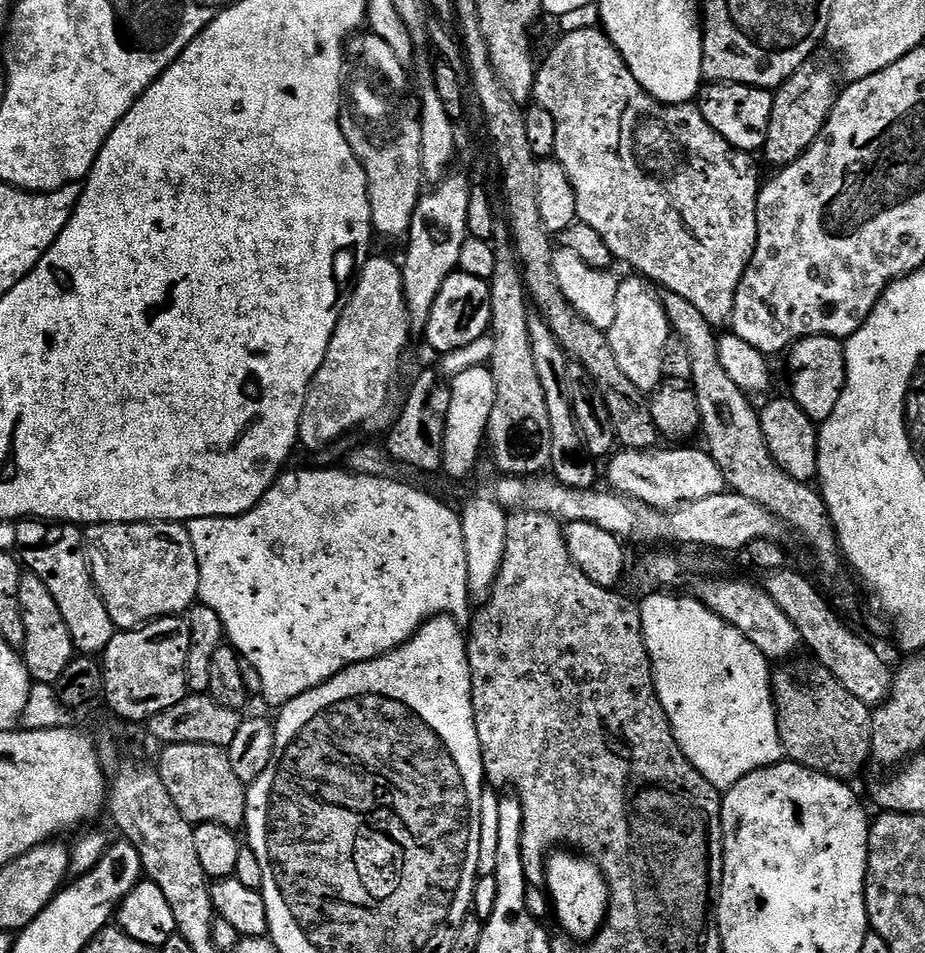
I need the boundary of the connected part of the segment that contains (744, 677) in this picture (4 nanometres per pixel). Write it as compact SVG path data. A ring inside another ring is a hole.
M648 594L640 604L640 617L642 618L642 632L644 644L648 647L648 656L652 659L652 681L656 683L656 696L662 702L662 710L672 727L674 738L686 754L686 758L717 790L733 788L748 772L757 772L760 768L768 768L772 764L779 764L785 759L784 748L780 744L780 735L776 725L776 705L772 702L772 682L770 679L770 661L762 655L754 642L750 642L734 626L730 626L721 616L710 611L698 598L688 596L664 596L668 594Z

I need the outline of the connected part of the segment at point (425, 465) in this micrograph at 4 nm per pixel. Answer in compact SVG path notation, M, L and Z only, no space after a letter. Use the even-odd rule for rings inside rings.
M428 368L416 376L404 410L388 432L386 451L397 465L413 468L416 472L440 472L444 466L444 435L450 410L451 383L440 370Z

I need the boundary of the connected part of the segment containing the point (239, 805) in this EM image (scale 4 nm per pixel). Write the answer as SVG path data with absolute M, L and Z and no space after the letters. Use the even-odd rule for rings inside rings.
M169 744L163 749L158 763L158 771L162 778L162 786L166 786L170 798L174 798L174 806L193 826L197 824L217 824L233 830L245 827L244 819L248 813L248 793L245 784L234 774L230 766L230 758L227 751L218 746L206 746L205 744Z

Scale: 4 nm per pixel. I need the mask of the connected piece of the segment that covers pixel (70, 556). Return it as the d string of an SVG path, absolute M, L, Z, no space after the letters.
M29 518L16 524L16 548L23 567L31 575L42 578L42 582L46 582L46 590L54 594L54 602L58 602L58 610L62 610L62 618L66 618L66 630L70 630L73 649L85 657L104 653L116 637L118 629L102 602L100 591L92 581L92 566L88 562L85 533L78 530L77 525L67 522L41 523L35 518Z

